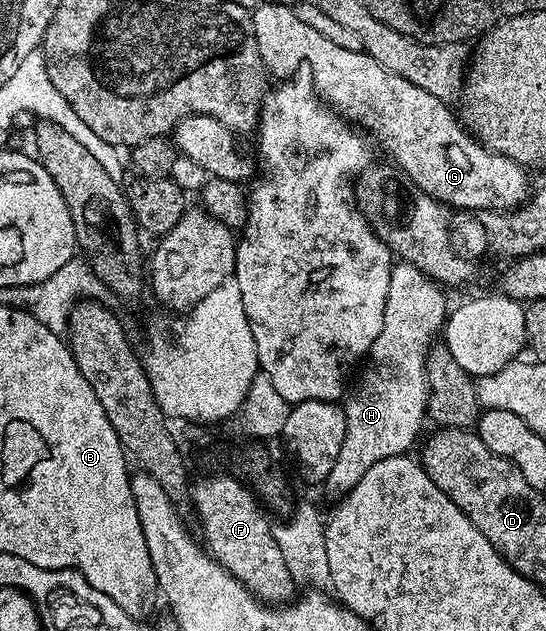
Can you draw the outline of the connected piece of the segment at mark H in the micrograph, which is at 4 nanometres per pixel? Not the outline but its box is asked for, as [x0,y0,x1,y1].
[327,261,447,496]

